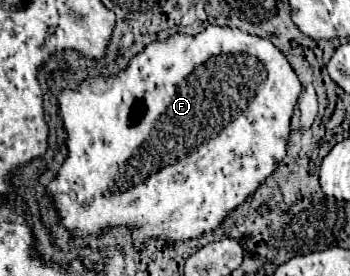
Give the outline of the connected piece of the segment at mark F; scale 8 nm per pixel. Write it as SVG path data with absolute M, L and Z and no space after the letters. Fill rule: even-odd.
M209 25L197 35L175 33L165 41L153 41L141 53L137 53L121 73L87 79L77 89L61 89L57 95L57 103L59 103L59 117L65 129L67 157L59 173L45 187L47 195L51 195L53 209L59 213L59 223L71 233L71 239L101 235L109 227L127 227L131 229L131 241L137 253L141 253L143 245L149 239L159 239L165 245L175 245L177 241L197 239L205 233L215 231L229 217L233 209L243 205L261 187L261 183L275 171L277 163L285 157L287 137L291 133L289 123L301 89L303 89L301 81L291 69L285 53L281 53L269 39L249 35L241 29L219 27L219 25Z

